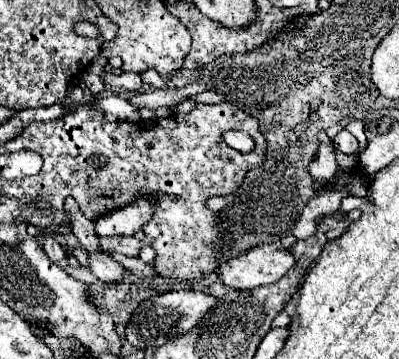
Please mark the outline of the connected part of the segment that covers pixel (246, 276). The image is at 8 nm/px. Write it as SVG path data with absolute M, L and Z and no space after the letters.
M272 242L230 258L216 270L216 274L230 288L252 290L278 282L292 266L294 256L280 242Z

